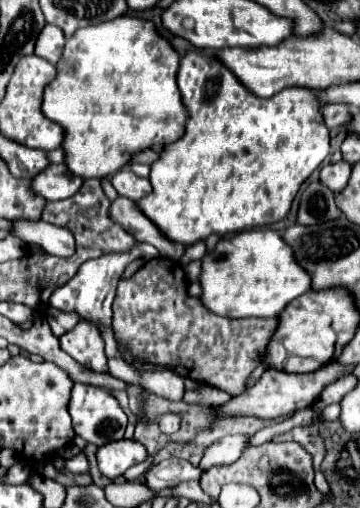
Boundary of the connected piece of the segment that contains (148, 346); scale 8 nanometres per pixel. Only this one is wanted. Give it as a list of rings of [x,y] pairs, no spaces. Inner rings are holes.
[[[167,257],[151,259],[143,263],[143,267],[133,277],[121,279],[113,303],[115,337],[119,343],[125,343],[135,357],[147,363],[157,363],[167,369],[175,369],[183,377],[223,389],[233,397],[245,393],[247,379],[251,371],[263,361],[269,339],[277,329],[277,323],[279,323],[277,319],[233,319],[233,331],[231,331],[231,319],[213,315],[213,311],[209,311],[201,303],[201,299],[191,297],[187,293],[187,279],[181,265]]]

